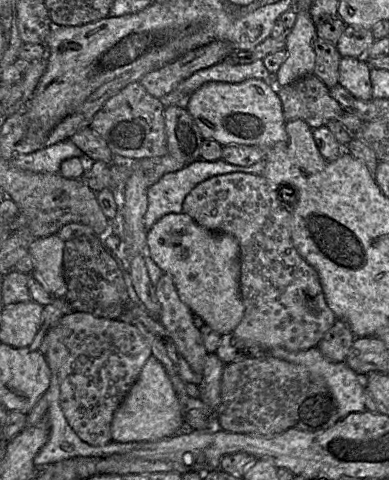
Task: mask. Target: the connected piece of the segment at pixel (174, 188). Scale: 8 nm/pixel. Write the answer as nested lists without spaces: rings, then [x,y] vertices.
[[[199,159],[198,161],[185,166],[183,169],[165,174],[158,182],[148,188],[148,206],[146,214],[144,216],[144,225],[146,231],[149,231],[152,226],[164,215],[167,215],[169,213],[182,213],[182,207],[185,197],[194,187],[196,187],[199,183],[205,181],[206,179],[209,179],[216,175],[229,174],[234,172],[262,175],[264,169],[264,159],[249,167],[229,164],[222,159],[212,162]]]

